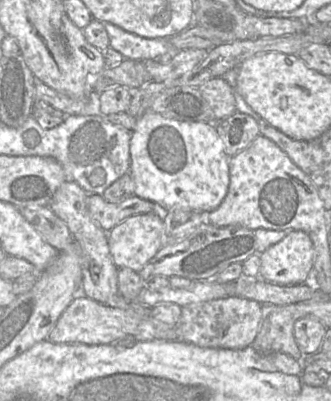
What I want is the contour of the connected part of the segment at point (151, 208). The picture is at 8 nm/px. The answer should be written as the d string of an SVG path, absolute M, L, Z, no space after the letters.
M89 194L87 205L91 218L106 232L130 216L161 212L157 204L136 195L112 203L106 201L101 195Z

